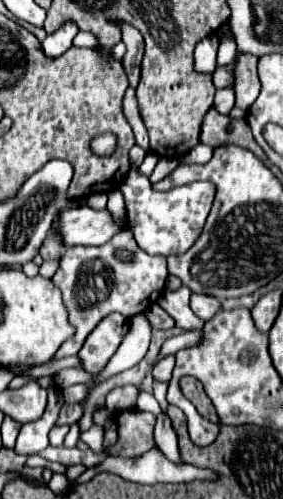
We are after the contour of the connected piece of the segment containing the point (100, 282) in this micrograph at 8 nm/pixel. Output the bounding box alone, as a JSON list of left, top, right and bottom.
[52,229,166,359]

